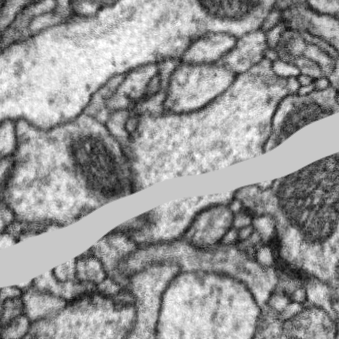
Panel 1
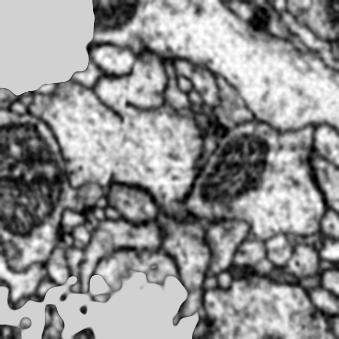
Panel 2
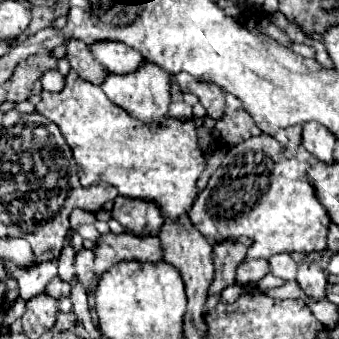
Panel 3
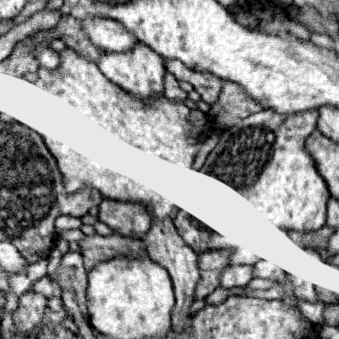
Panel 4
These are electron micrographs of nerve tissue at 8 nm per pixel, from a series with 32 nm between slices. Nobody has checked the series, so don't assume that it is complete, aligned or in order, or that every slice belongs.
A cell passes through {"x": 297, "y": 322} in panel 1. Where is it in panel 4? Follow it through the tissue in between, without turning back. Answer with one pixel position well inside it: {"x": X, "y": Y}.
{"x": 32, "y": 304}

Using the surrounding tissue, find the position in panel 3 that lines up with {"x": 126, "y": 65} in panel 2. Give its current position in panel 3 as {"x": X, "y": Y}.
{"x": 136, "y": 65}

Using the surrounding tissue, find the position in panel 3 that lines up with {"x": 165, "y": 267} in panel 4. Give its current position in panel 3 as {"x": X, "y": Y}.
{"x": 178, "y": 265}

